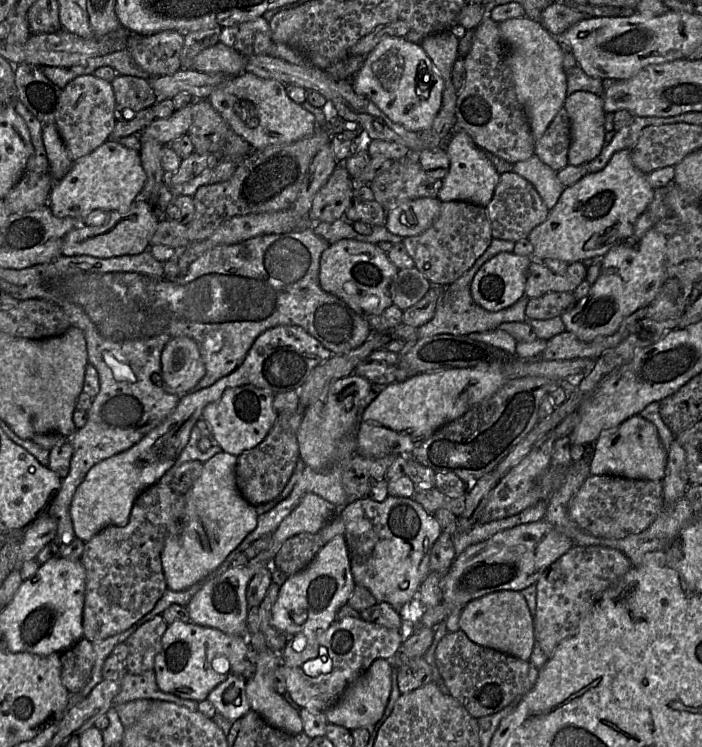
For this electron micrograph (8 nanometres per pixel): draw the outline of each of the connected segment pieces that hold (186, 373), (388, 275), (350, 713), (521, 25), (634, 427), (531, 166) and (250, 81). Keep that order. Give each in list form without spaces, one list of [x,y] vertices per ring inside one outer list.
[[[187,336],[168,341],[161,353],[162,387],[170,394],[183,395],[206,373],[196,342]]]
[[[342,239],[331,244],[321,255],[319,284],[322,290],[344,301],[354,312],[368,319],[393,304],[388,286],[398,268],[376,244]]]
[[[378,658],[344,691],[340,699],[325,712],[328,723],[343,726],[350,731],[367,728],[373,731],[382,717],[391,692],[391,664],[387,659]]]
[[[526,16],[505,20],[499,23],[499,29],[509,50],[507,63],[512,73],[517,99],[529,120],[535,143],[564,106],[567,91],[566,71],[563,68],[564,51],[558,39],[541,23]]]
[[[639,414],[603,433],[593,444],[592,475],[614,475],[629,479],[661,481],[665,475],[668,451],[661,443],[656,426]]]
[[[536,155],[513,164],[513,172],[534,186],[548,210],[556,205],[565,189],[557,178],[557,171],[543,163]]]
[[[251,72],[227,79],[211,92],[208,100],[229,127],[254,150],[296,142],[310,137],[317,130],[315,116],[290,99],[285,84]]]

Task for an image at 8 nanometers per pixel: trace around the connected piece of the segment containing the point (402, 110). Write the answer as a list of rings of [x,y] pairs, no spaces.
[[[384,37],[365,57],[351,82],[358,95],[369,99],[393,122],[408,131],[429,130],[442,107],[443,78],[425,50],[404,37]]]

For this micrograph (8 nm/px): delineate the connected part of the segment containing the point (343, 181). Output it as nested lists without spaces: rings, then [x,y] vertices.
[[[338,163],[327,183],[315,195],[308,214],[314,223],[341,219],[349,205],[355,187],[343,163]]]

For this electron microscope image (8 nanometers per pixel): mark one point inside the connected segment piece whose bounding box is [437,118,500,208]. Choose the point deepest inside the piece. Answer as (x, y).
(472, 177)

